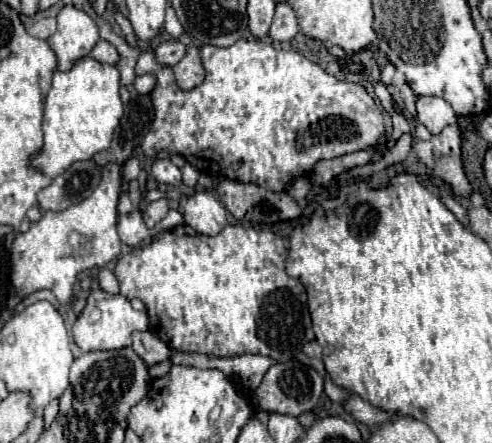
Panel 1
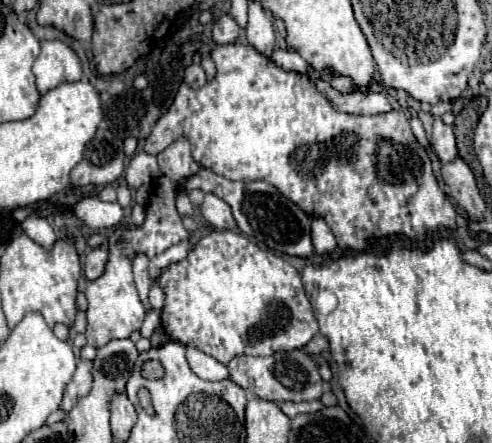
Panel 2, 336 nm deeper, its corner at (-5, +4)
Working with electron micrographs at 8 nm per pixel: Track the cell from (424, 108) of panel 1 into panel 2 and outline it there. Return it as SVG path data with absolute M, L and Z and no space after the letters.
M434 119L434 131L432 131L432 149L436 151L438 159L442 163L450 163L458 157L454 131L450 125L442 123L442 119Z

